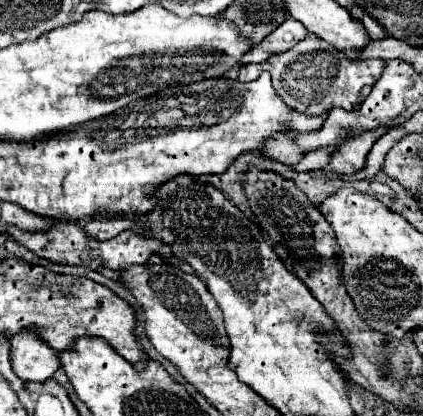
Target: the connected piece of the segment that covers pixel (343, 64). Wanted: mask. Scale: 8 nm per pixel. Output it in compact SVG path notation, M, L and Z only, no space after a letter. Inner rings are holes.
M307 36L305 42L293 46L291 50L287 50L283 54L275 54L261 64L243 64L239 68L241 70L239 80L249 82L249 78L257 78L263 70L267 70L271 74L273 88L283 96L287 106L293 106L295 110L299 110L303 114L321 114L335 106L345 108L345 110L355 110L361 88L365 84L369 84L369 86L375 84L375 80L381 76L381 72L385 68L385 60L379 60L379 58L375 58L375 60L329 58L327 54L319 54L319 50L323 52L323 42L319 38Z

